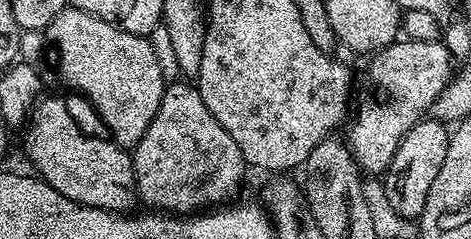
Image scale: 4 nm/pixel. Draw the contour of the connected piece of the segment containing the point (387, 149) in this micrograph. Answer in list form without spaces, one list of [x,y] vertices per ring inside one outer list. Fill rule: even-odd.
[[[399,40],[377,51],[369,59],[370,82],[390,93],[394,110],[382,110],[376,99],[370,98],[358,106],[358,115],[350,126],[348,145],[355,161],[367,175],[378,176],[390,167],[392,156],[404,136],[431,109],[436,96],[450,83],[450,50],[445,41],[412,42]]]

